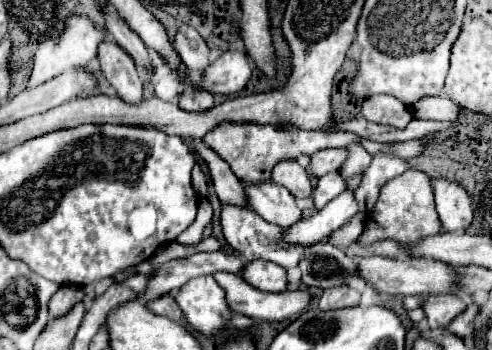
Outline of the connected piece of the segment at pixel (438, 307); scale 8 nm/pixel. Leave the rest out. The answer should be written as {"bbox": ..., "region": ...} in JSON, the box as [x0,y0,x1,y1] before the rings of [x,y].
{"bbox":[422,294,466,328],"region":[[[448,294],[448,296],[426,296],[422,310],[426,314],[430,328],[448,326],[462,310],[466,308],[464,300],[460,296]]]}

